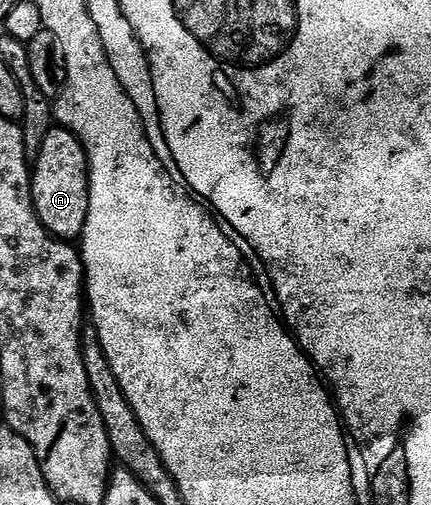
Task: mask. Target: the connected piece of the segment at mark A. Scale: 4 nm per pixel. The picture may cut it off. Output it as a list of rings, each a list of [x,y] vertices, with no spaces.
[[[52,128],[33,161],[31,195],[37,216],[47,233],[60,240],[82,239],[85,220],[89,216],[87,153],[71,130]]]

